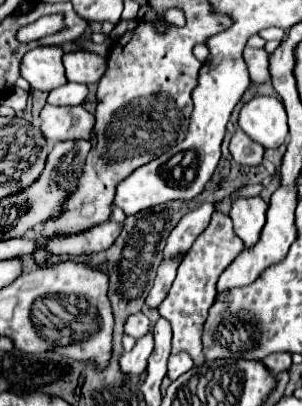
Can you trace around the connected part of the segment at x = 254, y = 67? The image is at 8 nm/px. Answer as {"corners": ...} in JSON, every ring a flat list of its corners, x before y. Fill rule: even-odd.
{"corners":[[244,49,244,61,248,65,250,79,254,83,266,83,268,81,268,53,264,49]]}

